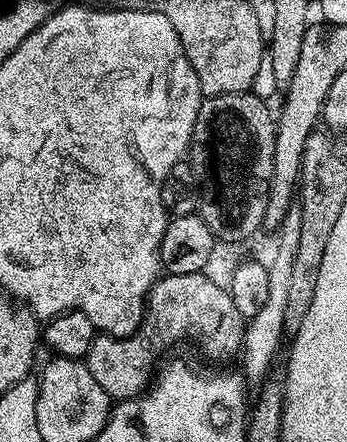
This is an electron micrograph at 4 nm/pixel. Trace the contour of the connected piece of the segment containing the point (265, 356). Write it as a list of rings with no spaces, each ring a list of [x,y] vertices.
[[[297,205],[288,208],[277,234],[279,234],[279,244],[275,247],[275,256],[267,263],[269,297],[265,301],[264,307],[246,324],[243,333],[241,351],[243,368],[241,371],[248,380],[259,379],[258,381],[263,381],[268,378],[269,372],[267,370],[270,369],[271,361],[279,349],[282,335],[285,335],[284,317],[289,305],[289,284],[293,273],[293,260],[297,258],[297,241],[301,241],[301,209]]]

